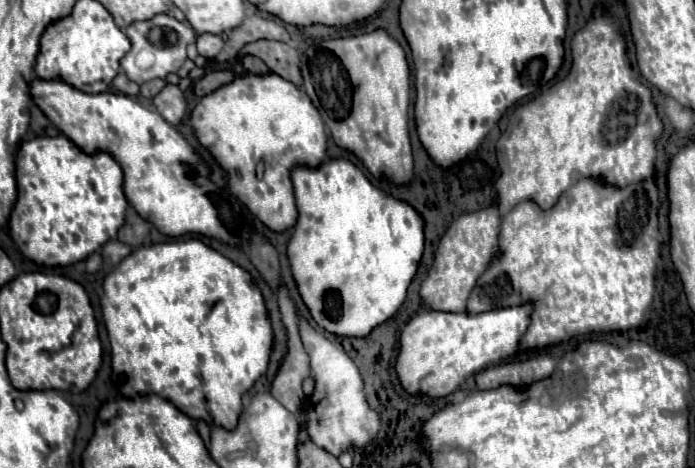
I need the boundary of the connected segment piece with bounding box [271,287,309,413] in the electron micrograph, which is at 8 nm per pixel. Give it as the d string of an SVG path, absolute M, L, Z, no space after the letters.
M279 287L277 299L279 299L279 309L281 309L281 321L287 333L287 353L283 357L279 371L273 377L271 395L291 413L299 413L305 405L301 381L303 377L309 375L309 359L301 345L299 319L297 319L293 301L289 299L285 287Z

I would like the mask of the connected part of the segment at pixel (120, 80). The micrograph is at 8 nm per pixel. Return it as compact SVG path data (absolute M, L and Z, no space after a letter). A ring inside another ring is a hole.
M119 73L119 75L113 79L113 85L115 85L115 89L119 89L119 91L125 93L125 95L131 95L131 97L139 95L139 85L133 83L133 81L129 81L125 73Z

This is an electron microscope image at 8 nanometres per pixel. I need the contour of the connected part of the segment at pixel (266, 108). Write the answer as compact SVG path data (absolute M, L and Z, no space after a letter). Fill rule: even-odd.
M275 73L263 77L237 75L233 83L197 103L191 113L191 125L197 141L227 171L231 193L271 231L283 233L291 229L297 221L291 171L297 165L319 167L327 149L323 119L311 99L307 99L307 93ZM259 161L265 161L261 179L257 179Z

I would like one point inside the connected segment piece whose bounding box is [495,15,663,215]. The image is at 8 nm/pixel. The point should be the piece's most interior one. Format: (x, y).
(578, 126)

